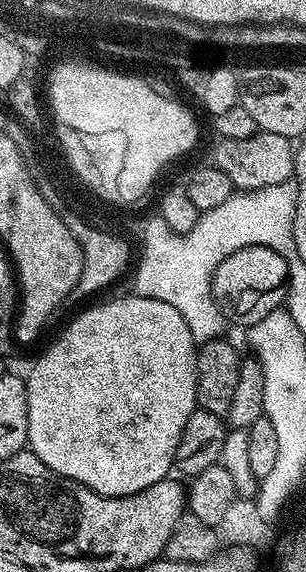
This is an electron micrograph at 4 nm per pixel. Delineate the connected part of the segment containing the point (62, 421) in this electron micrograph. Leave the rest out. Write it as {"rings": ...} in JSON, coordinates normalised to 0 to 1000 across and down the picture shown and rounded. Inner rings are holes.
{"rings":[[[422,512],[408,523],[366,523],[356,530],[327,530],[317,537],[288,537],[131,622],[118,628],[118,636],[105,642],[105,650],[85,656],[92,671],[92,771],[88,780],[108,795],[121,795],[163,820],[176,820],[176,827],[190,827],[209,837],[239,837],[268,848],[281,848],[307,862],[324,865],[435,865],[464,855],[477,855],[490,848],[503,848],[516,841],[552,836],[556,825],[565,822],[575,808],[575,787],[582,785],[582,764],[595,764],[595,750],[608,750],[608,736],[621,736],[621,722],[647,717],[641,708],[641,617],[647,601],[634,596],[634,589],[621,589],[621,575],[608,575],[608,561],[595,561],[595,547],[582,547],[582,540],[569,540],[569,533],[542,533],[542,526],[503,526],[490,519],[464,519],[441,512]]]}

